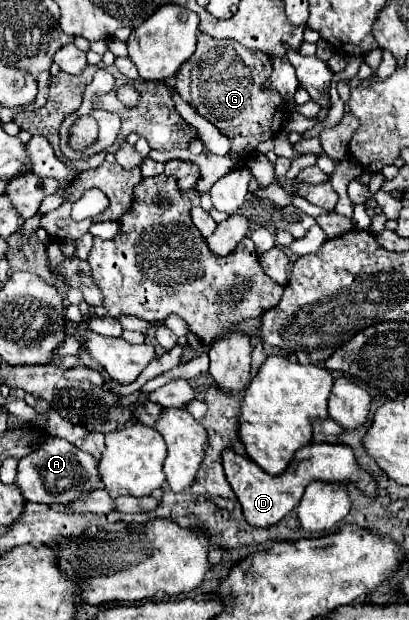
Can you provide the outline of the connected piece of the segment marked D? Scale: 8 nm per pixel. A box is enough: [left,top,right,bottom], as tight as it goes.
[223,444,377,526]

